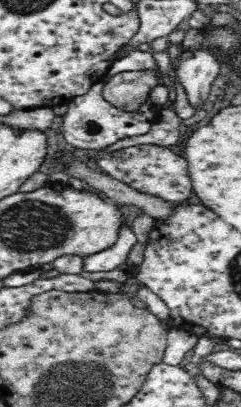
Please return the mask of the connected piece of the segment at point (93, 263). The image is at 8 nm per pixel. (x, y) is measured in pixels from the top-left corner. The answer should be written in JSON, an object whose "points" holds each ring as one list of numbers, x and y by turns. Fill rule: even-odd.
{"points":[[117,205,118,210,122,212,122,224,119,225,119,233,118,240,113,244,113,246,109,246,109,248,105,248,105,250,99,250,99,252,95,252,95,254,91,254,84,258,85,262,85,271,89,272,111,272,111,270,117,270,121,264,126,264,127,255,129,254,129,250,133,248,133,244,135,244,133,230,129,230,129,226,127,226,127,214,123,214,127,208,127,205]]}

